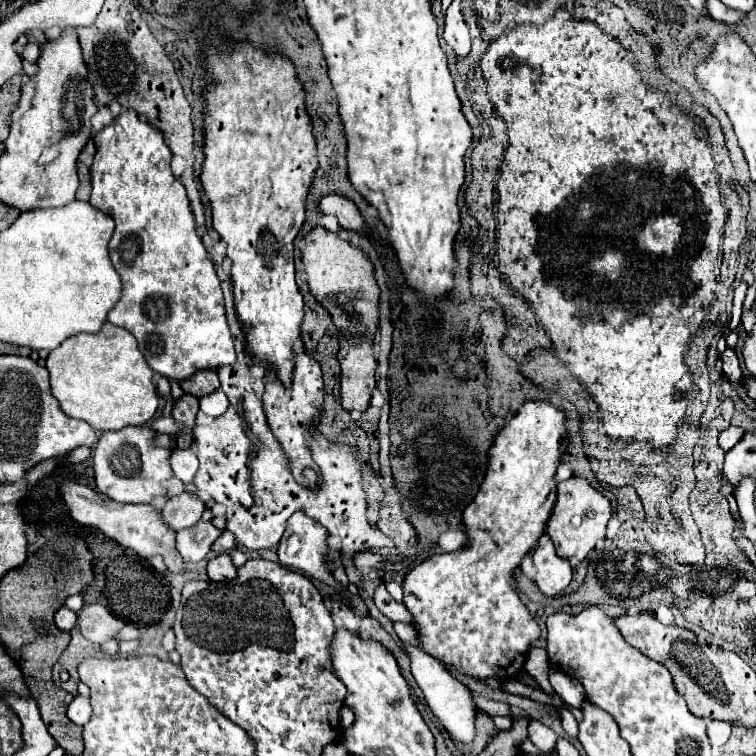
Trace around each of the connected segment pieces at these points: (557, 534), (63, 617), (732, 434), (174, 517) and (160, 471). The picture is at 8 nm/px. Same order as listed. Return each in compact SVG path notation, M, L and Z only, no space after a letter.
M571 477L557 485L557 501L547 521L547 535L551 537L559 557L583 561L587 553L593 551L599 541L603 541L609 517L611 517L609 499L595 491L585 479Z
M61 607L55 615L55 625L63 631L71 631L75 627L75 621L77 621L77 615L67 607Z
M731 425L731 427L727 427L725 431L719 433L719 445L721 445L725 451L729 451L729 449L743 437L743 433L745 433L745 431L743 431L741 427L733 427L733 425Z
M183 491L181 495L171 497L165 503L161 517L163 517L165 525L169 525L173 531L181 531L187 527L195 527L197 521L201 519L203 509L205 509L205 505L195 493Z
M149 425L125 427L123 431L107 431L101 435L95 455L95 483L101 495L119 503L151 503L157 497L167 495L165 483L173 477L169 455L171 451L153 445L155 431Z

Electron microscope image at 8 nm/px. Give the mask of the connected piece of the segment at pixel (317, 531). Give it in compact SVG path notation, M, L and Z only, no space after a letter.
M295 511L291 515L291 519L287 521L287 529L283 533L283 539L279 541L279 563L289 567L289 569L297 569L301 573L307 573L335 589L343 589L339 587L339 583L333 579L333 575L327 569L327 529L321 523L315 523L315 519L311 519L309 515L305 515L303 511Z

